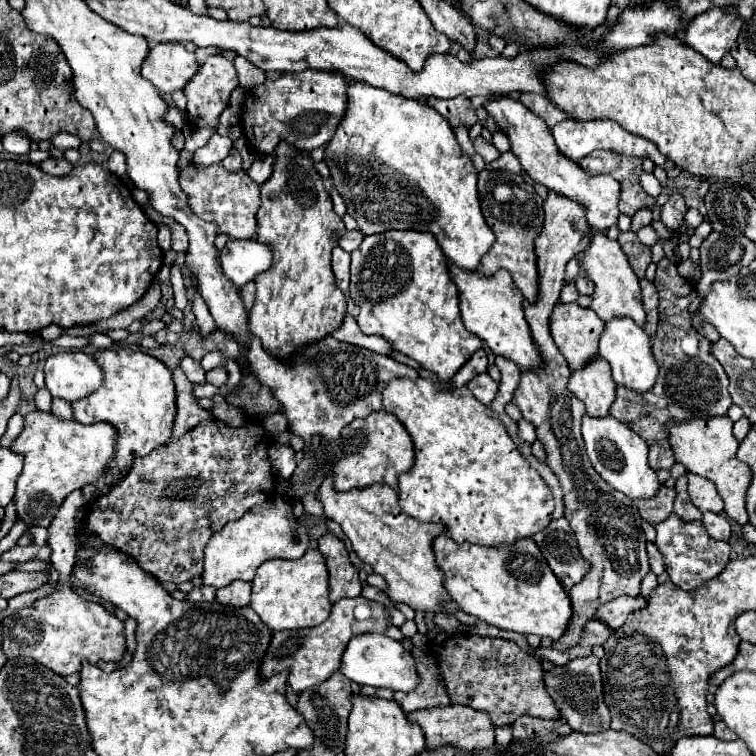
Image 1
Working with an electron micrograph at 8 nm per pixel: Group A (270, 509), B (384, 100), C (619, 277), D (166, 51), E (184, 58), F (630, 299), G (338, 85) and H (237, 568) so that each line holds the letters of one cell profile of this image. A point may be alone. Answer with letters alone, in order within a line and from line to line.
A H
B
C F
D E
G

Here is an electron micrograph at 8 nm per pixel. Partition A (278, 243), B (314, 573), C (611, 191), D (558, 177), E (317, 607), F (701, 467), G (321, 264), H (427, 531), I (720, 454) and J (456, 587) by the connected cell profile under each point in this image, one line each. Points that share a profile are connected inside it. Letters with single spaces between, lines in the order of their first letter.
A G
B E
C D
F I
H
J

